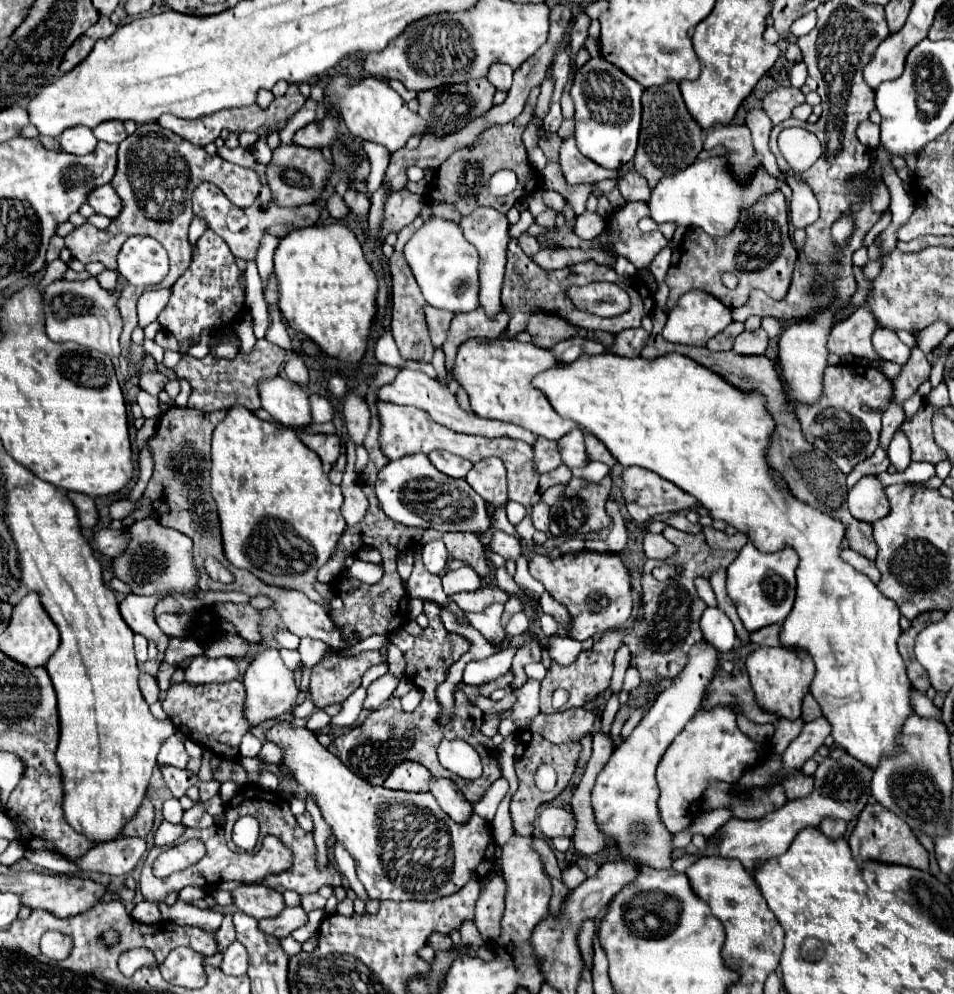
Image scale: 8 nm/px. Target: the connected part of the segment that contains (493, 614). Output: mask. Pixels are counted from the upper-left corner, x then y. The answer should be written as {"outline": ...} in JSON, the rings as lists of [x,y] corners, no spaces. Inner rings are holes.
{"outline":[[[494,603],[490,605],[486,611],[482,613],[466,613],[468,621],[472,623],[474,629],[478,629],[490,643],[498,645],[504,641],[506,633],[504,629],[500,627],[500,615],[502,615],[502,605],[500,603]]]}

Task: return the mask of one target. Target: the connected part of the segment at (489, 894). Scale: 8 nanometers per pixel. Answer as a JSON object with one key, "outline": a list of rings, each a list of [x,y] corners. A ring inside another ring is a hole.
{"outline":[[[500,873],[492,875],[492,879],[486,883],[484,891],[480,893],[480,899],[476,903],[474,911],[474,923],[486,943],[492,943],[500,937],[500,919],[504,913],[504,879]]]}

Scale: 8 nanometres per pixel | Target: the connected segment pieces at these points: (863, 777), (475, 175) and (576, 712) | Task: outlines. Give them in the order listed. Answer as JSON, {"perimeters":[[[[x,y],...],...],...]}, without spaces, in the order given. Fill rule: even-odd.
{"perimeters":[[[[844,755],[838,761],[826,759],[814,773],[816,787],[812,795],[808,795],[806,799],[788,801],[782,809],[772,811],[770,815],[756,821],[744,821],[732,817],[712,837],[706,839],[706,847],[714,849],[716,855],[720,857],[738,859],[752,873],[758,861],[782,855],[790,847],[796,833],[802,831],[804,827],[818,827],[824,817],[834,817],[844,821],[856,819],[870,797],[870,775],[872,771],[868,767],[862,767],[862,763],[858,763],[850,755]]],[[[538,87],[530,91],[522,115],[518,115],[516,119],[512,119],[506,125],[486,127],[476,137],[476,141],[472,145],[454,151],[454,155],[450,155],[450,159],[446,159],[446,163],[442,163],[438,167],[436,179],[430,183],[430,189],[428,189],[426,199],[428,201],[448,201],[448,203],[454,203],[460,209],[460,213],[468,215],[470,211],[474,211],[474,207],[480,207],[480,205],[488,205],[488,207],[494,207],[494,209],[498,209],[502,213],[508,213],[518,199],[528,197],[536,189],[536,185],[518,185],[516,191],[510,193],[508,197],[494,197],[490,193],[484,193],[484,191],[486,191],[486,183],[488,183],[490,175],[494,171],[498,171],[498,169],[512,169],[518,177],[528,175],[528,163],[526,163],[528,157],[526,157],[526,147],[522,143],[522,133],[524,133],[524,129],[528,127],[528,123],[534,117],[534,107],[536,107],[538,93],[540,93]],[[464,185],[470,185],[474,189],[474,193],[464,193],[462,191]]],[[[592,705],[568,711],[556,711],[552,715],[538,713],[528,723],[528,729],[542,735],[550,743],[580,743],[582,737],[590,735],[594,729],[596,713],[590,707]]]]}

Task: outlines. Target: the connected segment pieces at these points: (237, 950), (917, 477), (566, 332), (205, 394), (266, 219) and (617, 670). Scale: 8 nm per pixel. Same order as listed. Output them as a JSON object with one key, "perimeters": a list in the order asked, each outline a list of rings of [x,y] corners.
{"perimeters":[[[[234,941],[226,951],[220,967],[226,975],[244,975],[248,971],[248,953],[240,941]]],[[[911,462],[908,468],[901,473],[890,474],[883,472],[876,475],[885,486],[901,483],[919,483],[936,475],[935,466],[927,462]]],[[[534,313],[534,317],[530,317],[526,331],[534,337],[534,345],[542,345],[542,347],[552,347],[554,343],[558,343],[560,339],[568,339],[574,335],[582,335],[588,339],[594,339],[594,331],[588,329],[578,329],[572,327],[570,323],[566,323],[564,319],[558,319],[556,315],[550,313]]],[[[258,339],[250,355],[238,355],[236,359],[214,359],[210,355],[204,359],[194,359],[190,355],[184,355],[182,363],[174,371],[178,379],[186,379],[192,385],[188,407],[196,407],[202,411],[216,411],[216,409],[230,409],[234,403],[240,403],[246,409],[256,411],[260,409],[258,389],[256,389],[258,379],[276,377],[282,363],[284,363],[284,349],[272,345],[266,339]]],[[[222,147],[218,149],[222,153],[224,159],[228,159],[230,163],[238,163],[242,167],[250,167],[258,173],[260,181],[262,181],[262,191],[258,195],[258,199],[254,201],[254,205],[246,207],[246,209],[240,209],[236,205],[232,205],[228,201],[228,197],[214,185],[210,183],[204,183],[204,185],[198,185],[194,189],[194,195],[192,195],[192,207],[194,207],[194,213],[196,215],[202,215],[206,217],[208,225],[212,231],[216,231],[230,247],[230,251],[234,253],[234,257],[242,257],[244,261],[248,259],[254,259],[256,257],[256,249],[260,245],[260,239],[264,237],[266,229],[270,225],[276,225],[276,223],[294,223],[296,227],[310,227],[316,223],[316,219],[320,217],[320,207],[316,203],[310,203],[310,205],[302,205],[302,207],[292,207],[292,209],[284,209],[284,207],[276,207],[276,205],[270,205],[270,189],[266,185],[266,175],[264,175],[264,165],[260,165],[254,155],[248,151],[248,149],[242,149],[242,147],[236,147],[236,149],[228,149],[228,147]]],[[[622,645],[614,659],[614,675],[612,675],[612,683],[610,683],[610,689],[614,693],[622,689],[622,681],[624,681],[624,673],[626,673],[628,665],[630,665],[630,649],[628,649],[628,645]]]]}

